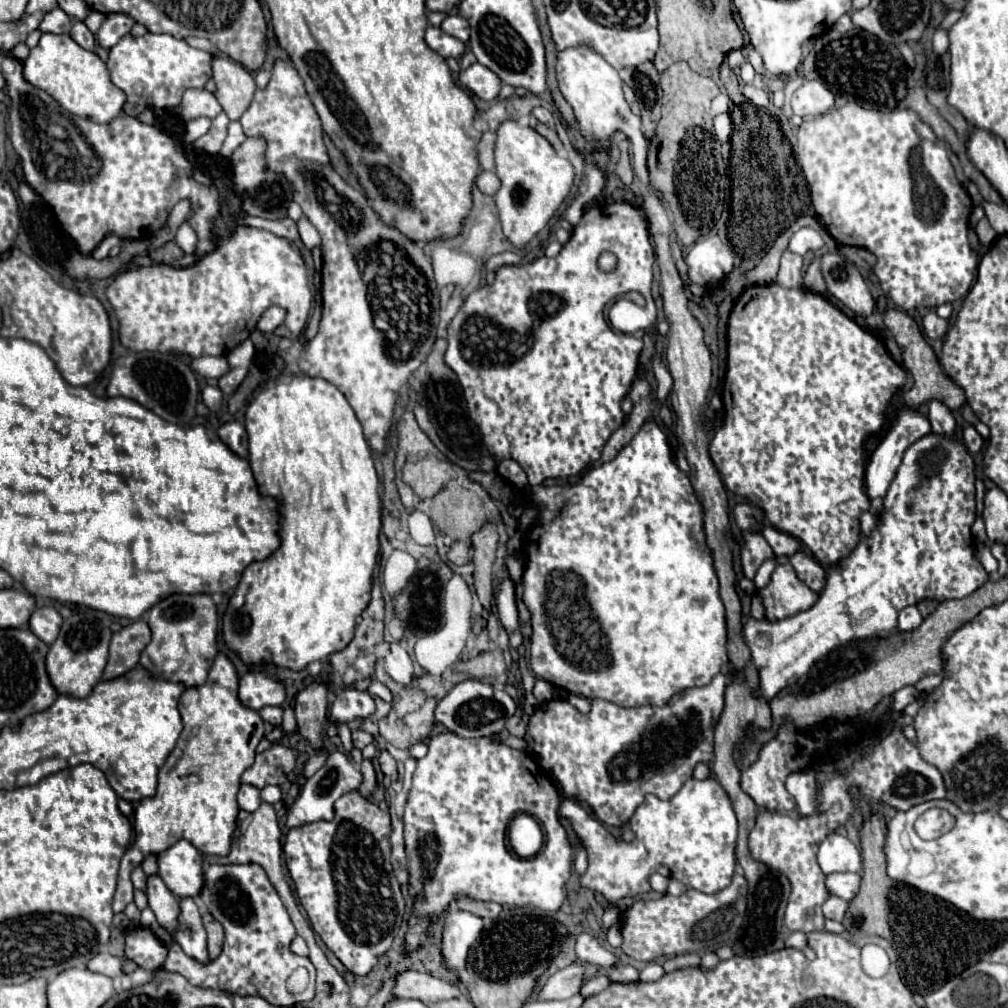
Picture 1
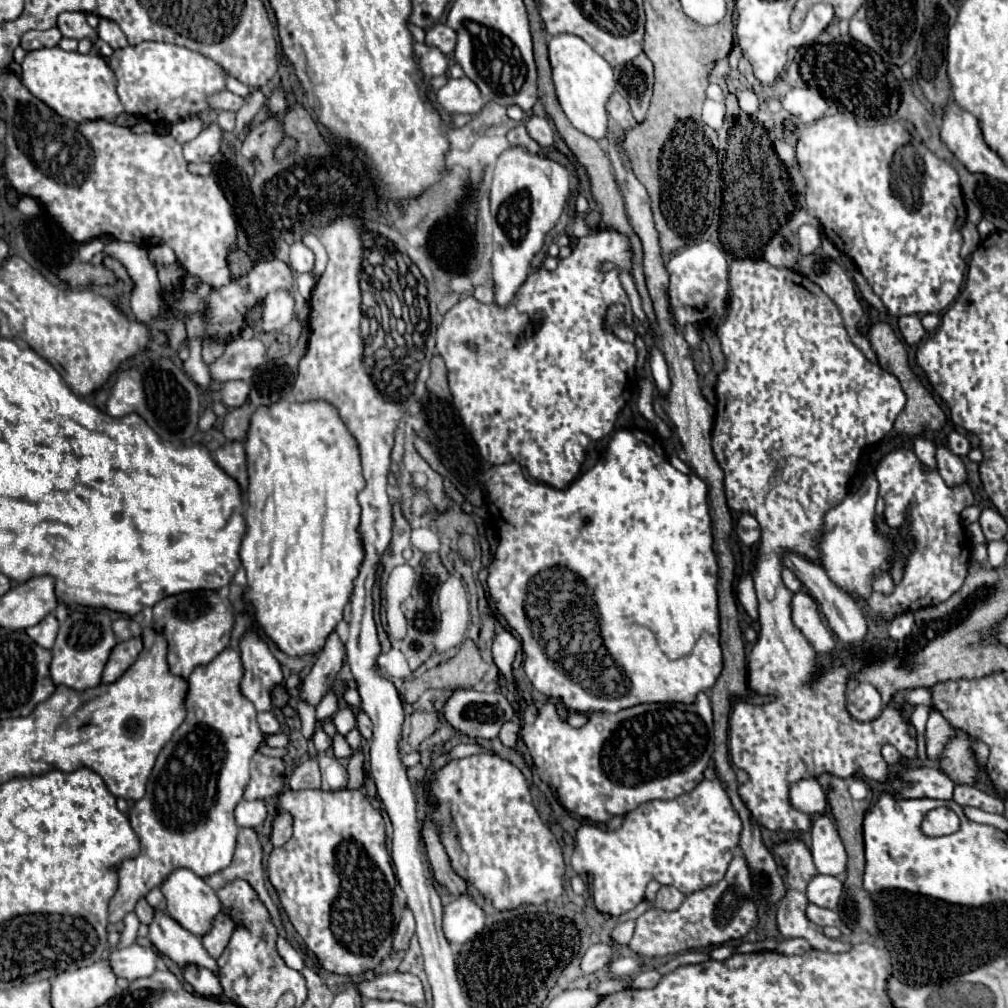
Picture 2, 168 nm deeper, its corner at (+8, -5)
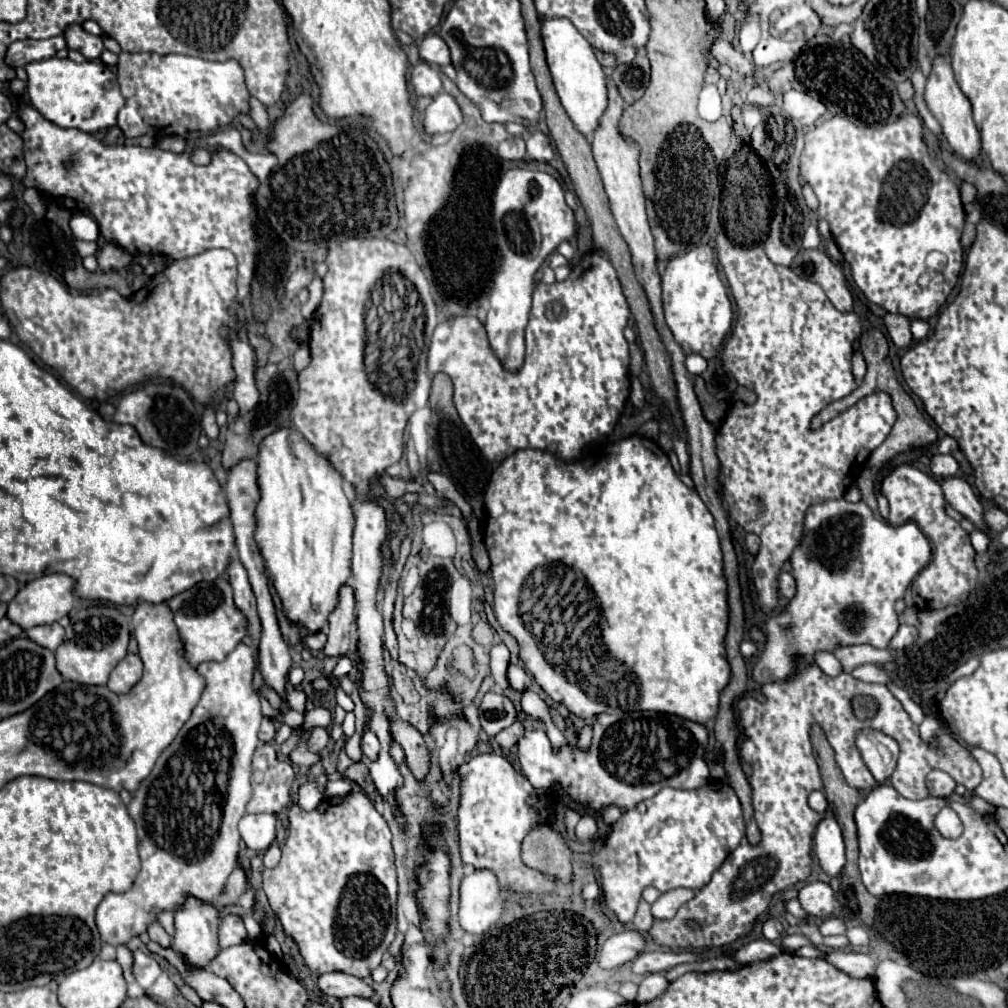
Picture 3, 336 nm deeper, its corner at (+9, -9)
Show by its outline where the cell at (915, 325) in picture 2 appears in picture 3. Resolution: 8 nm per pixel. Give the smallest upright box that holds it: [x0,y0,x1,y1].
[883,313,913,349]

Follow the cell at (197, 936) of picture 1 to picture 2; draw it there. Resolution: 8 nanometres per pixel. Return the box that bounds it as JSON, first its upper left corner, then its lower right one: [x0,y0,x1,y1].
[182,965,222,999]

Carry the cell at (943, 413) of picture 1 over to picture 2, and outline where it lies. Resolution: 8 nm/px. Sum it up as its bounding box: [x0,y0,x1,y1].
[936,445,966,487]

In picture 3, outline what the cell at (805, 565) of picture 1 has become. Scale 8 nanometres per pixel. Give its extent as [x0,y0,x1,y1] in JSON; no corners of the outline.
[779,571,797,599]

